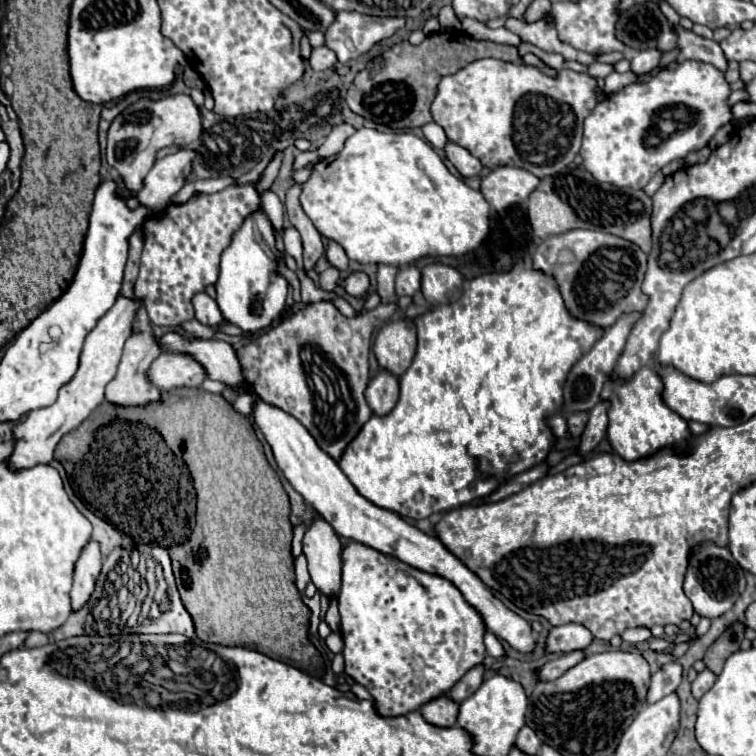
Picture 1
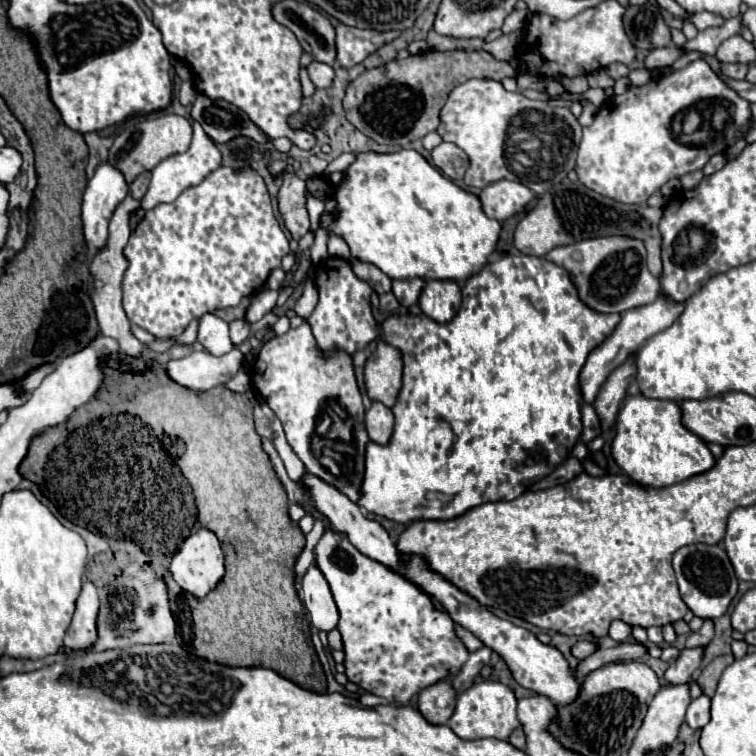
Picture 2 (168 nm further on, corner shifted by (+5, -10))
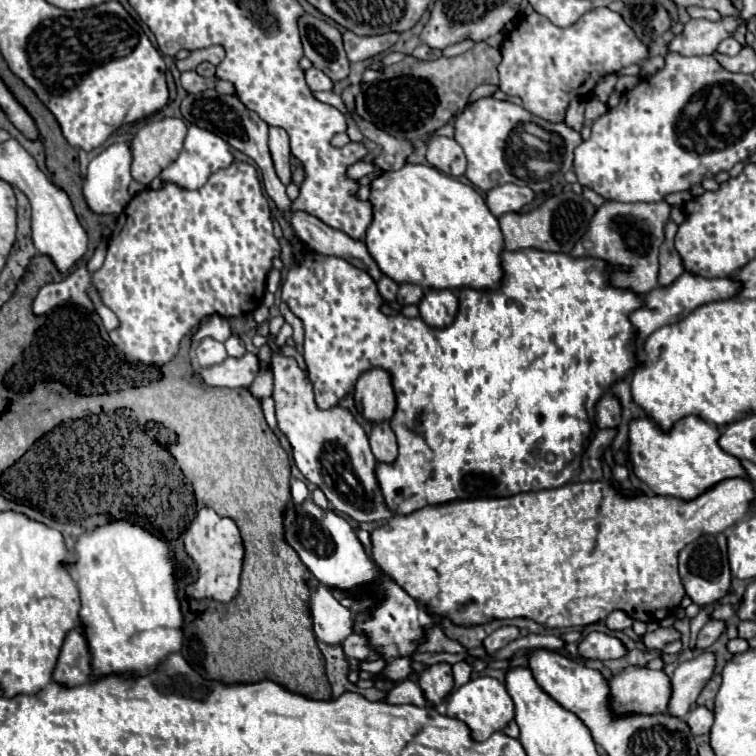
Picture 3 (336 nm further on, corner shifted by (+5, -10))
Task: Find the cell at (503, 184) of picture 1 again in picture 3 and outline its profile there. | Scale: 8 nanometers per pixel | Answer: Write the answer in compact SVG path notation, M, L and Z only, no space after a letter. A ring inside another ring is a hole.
M506 183L506 185L494 187L494 189L488 191L486 205L496 217L500 217L500 215L510 213L510 211L520 211L532 199L534 199L534 191L530 187Z

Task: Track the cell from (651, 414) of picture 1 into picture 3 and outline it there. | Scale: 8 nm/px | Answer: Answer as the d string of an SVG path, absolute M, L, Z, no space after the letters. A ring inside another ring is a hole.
M648 417L630 423L630 459L634 459L634 473L644 481L656 495L678 497L692 501L712 489L722 479L742 477L750 479L740 459L724 453L718 445L720 429L702 421L700 417L684 417L670 433L662 433Z

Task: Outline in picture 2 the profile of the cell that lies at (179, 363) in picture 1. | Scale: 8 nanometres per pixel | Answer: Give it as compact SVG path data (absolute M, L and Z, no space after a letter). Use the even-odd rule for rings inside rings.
M232 349L228 355L216 357L208 351L192 351L182 359L172 359L166 363L166 373L178 385L192 391L208 391L216 385L232 379L242 367L242 353Z

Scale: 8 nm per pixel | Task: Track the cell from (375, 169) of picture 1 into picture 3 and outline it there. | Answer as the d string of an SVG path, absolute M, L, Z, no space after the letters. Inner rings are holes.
M406 163L400 171L388 171L384 173L380 179L372 181L372 195L370 195L370 201L374 205L374 221L372 225L368 227L366 231L366 247L370 251L370 255L374 257L374 261L378 263L380 271L394 279L396 283L420 283L420 287L424 289L460 289L460 287L472 287L472 289L498 289L500 283L502 283L502 277L504 277L504 271L502 271L502 261L500 261L500 253L504 251L504 243L502 243L502 231L500 231L500 225L496 221L496 217L490 213L490 209L486 207L484 199L470 187L470 185L464 185L460 181L456 181L454 177L450 175L444 175L440 171L436 171L434 167L428 167L428 165L412 165L412 163Z

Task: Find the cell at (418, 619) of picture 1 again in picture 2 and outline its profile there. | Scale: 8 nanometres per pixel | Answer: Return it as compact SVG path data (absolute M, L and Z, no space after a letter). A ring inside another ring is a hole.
M326 531L322 535L320 543L316 545L314 561L330 583L336 607L340 611L338 631L344 641L344 667L348 681L392 705L408 705L422 689L438 681L452 681L460 673L470 653L458 639L452 617L444 609L436 609L428 593L422 593L406 577L360 553L342 533L336 531Z

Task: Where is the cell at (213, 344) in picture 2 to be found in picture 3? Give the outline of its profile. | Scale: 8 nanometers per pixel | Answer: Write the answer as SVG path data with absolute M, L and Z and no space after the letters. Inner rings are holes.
M210 337L202 339L198 349L196 349L196 361L202 369L208 369L208 367L214 367L214 365L222 363L226 357L228 357L228 353L226 353L224 345L210 339Z

